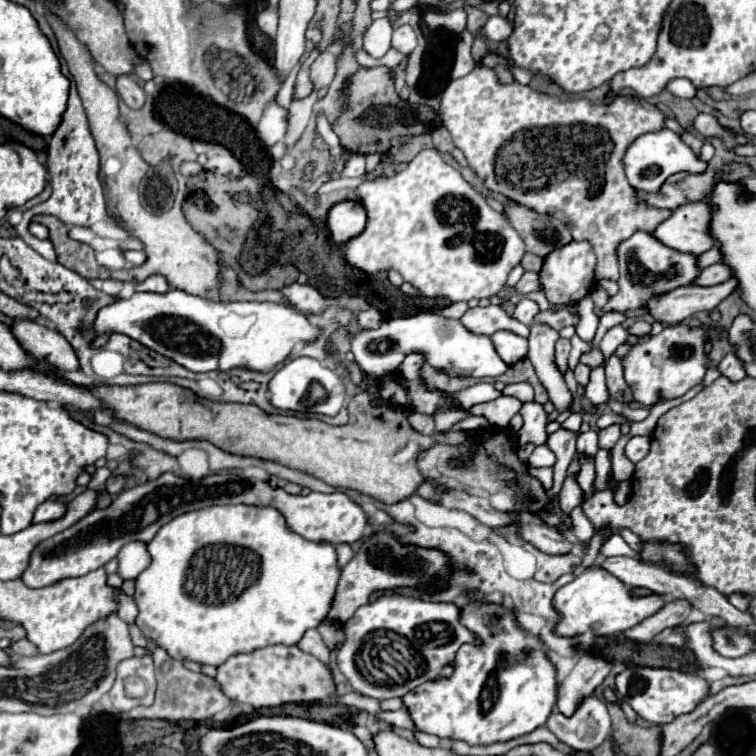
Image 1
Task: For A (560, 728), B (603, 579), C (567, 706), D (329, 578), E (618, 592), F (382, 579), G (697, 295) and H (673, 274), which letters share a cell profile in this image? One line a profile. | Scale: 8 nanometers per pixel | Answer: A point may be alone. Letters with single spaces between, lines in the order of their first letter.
A
B E
C
D
F
G
H

